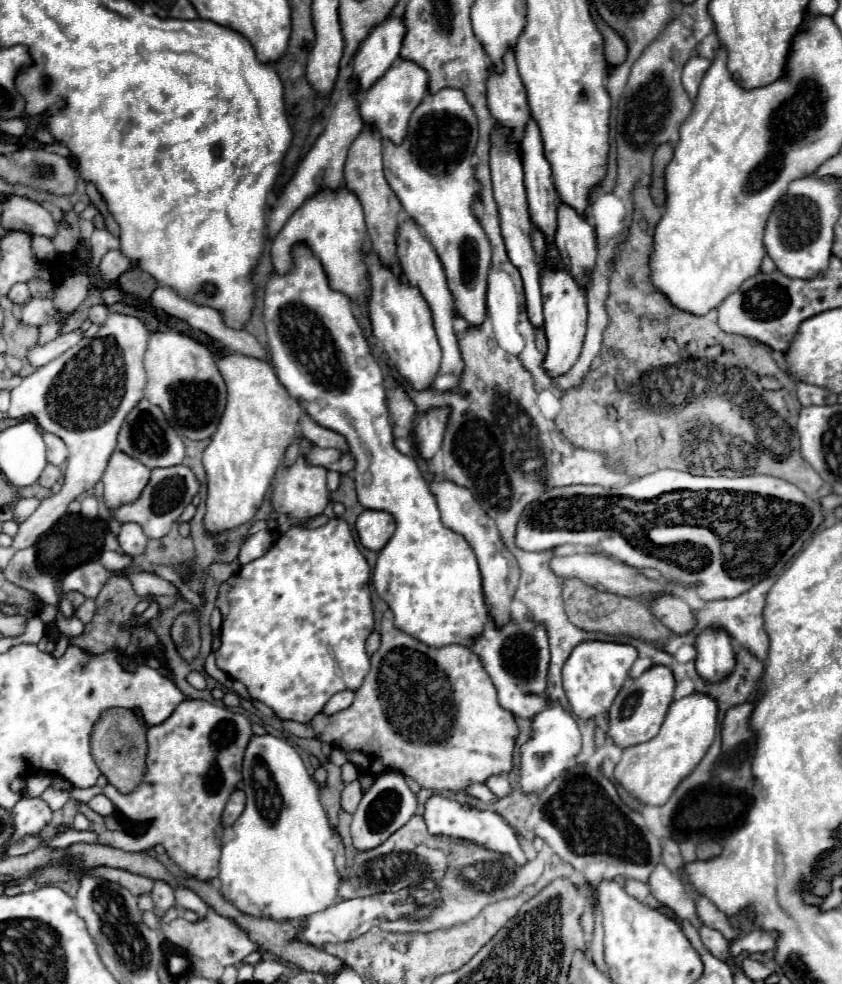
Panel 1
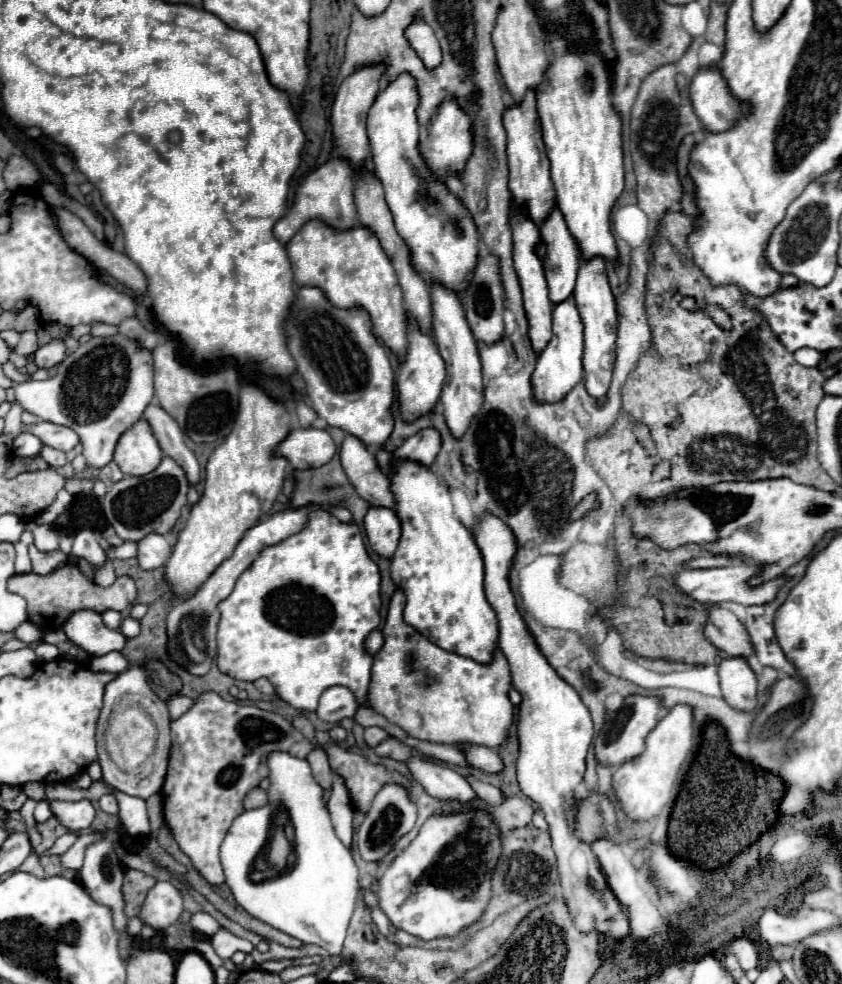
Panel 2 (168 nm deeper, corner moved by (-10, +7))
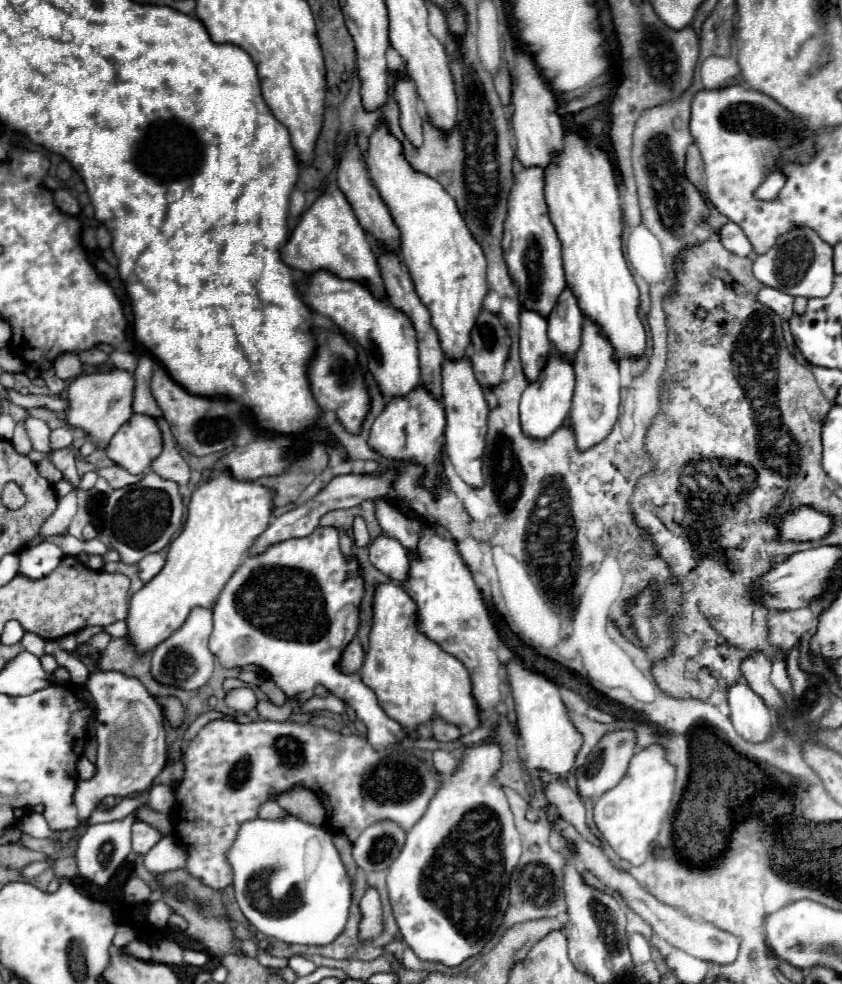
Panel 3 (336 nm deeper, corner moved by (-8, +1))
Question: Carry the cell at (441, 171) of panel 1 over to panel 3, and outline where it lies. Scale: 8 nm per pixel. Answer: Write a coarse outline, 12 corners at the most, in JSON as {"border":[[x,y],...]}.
{"border":[[480,310],[470,362],[482,386],[502,382],[510,336],[500,318]]}

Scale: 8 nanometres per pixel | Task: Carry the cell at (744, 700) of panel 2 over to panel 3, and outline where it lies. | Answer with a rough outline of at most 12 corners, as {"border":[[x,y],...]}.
{"border":[[744,680],[728,688],[730,720],[744,740],[764,742],[774,728]]}

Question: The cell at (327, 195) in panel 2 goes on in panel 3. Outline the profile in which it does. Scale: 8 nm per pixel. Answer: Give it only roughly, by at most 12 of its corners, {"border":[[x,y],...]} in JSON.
{"border":[[340,190],[300,216],[280,256],[386,296],[372,242]]}

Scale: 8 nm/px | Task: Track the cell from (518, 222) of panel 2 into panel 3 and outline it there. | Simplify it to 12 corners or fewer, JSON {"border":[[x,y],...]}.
{"border":[[520,312],[520,358],[526,378],[538,378],[552,346],[548,320]]}

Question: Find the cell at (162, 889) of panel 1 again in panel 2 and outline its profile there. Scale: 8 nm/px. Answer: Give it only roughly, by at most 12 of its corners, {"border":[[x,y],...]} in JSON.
{"border":[[156,882],[140,920],[166,930],[184,906],[172,882]]}

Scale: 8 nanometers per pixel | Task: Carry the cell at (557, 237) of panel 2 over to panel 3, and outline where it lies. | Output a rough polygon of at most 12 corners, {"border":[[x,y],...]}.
{"border":[[566,286],[548,316],[548,338],[568,360],[580,346],[582,310]]}

